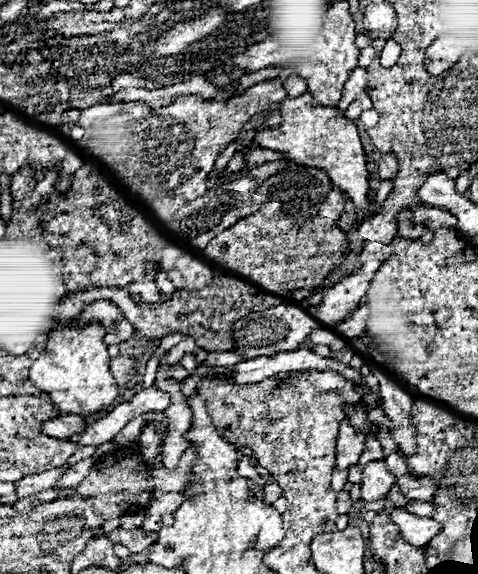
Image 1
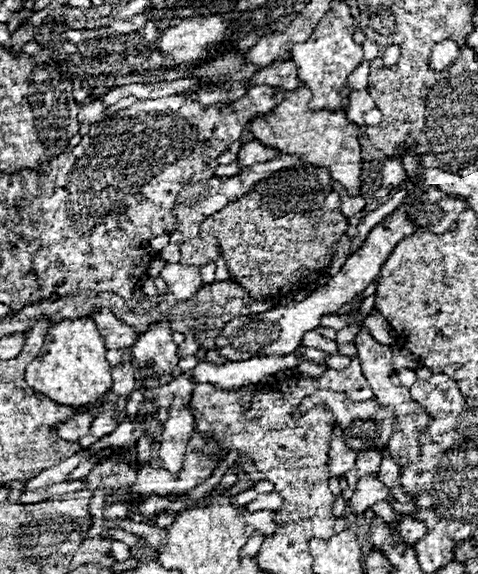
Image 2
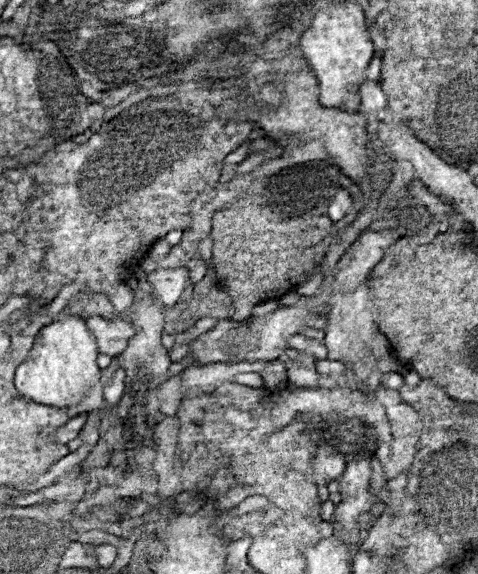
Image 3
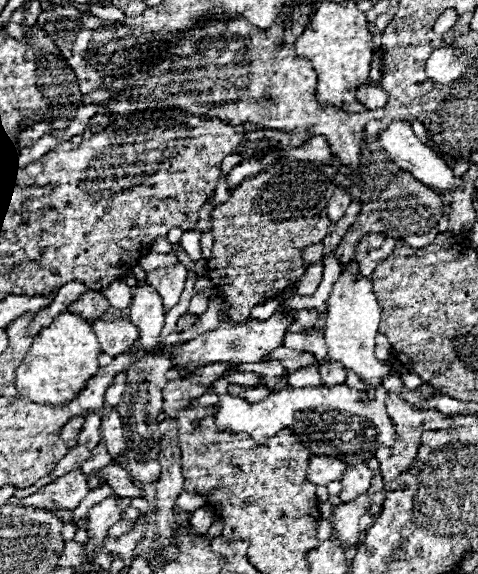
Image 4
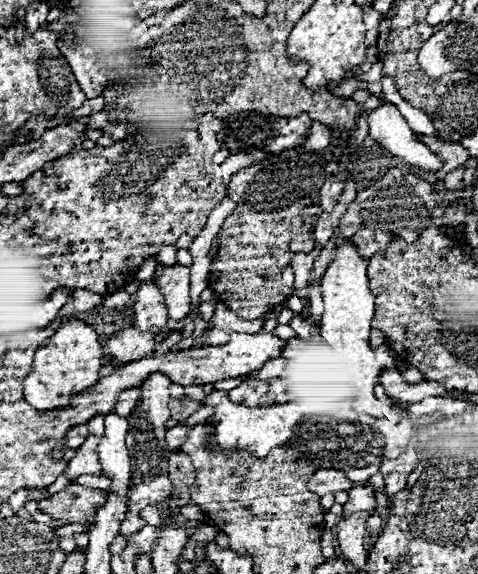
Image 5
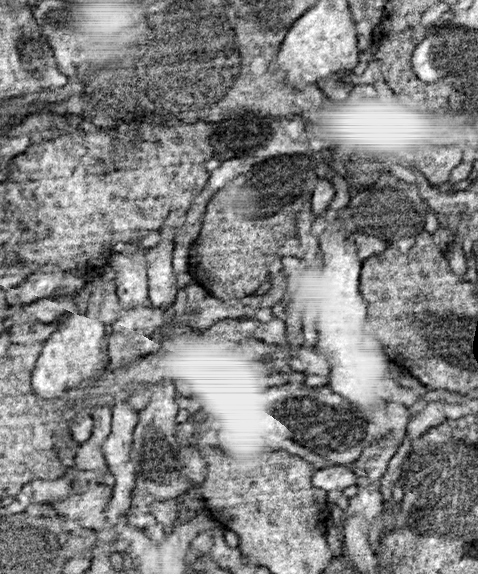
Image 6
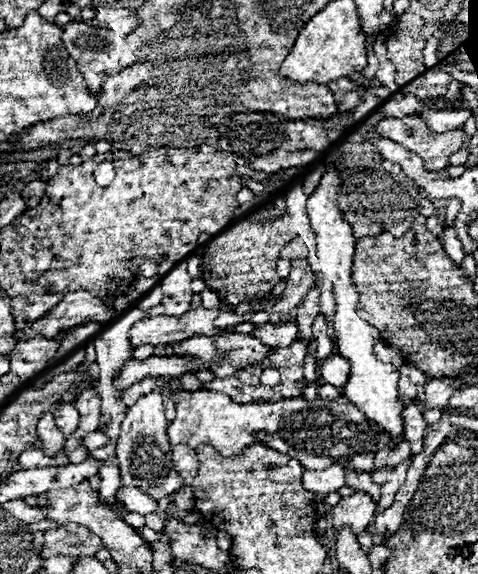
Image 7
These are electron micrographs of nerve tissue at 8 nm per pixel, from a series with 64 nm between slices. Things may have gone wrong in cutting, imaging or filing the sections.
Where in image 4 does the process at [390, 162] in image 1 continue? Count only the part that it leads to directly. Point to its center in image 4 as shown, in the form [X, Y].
[408, 210]

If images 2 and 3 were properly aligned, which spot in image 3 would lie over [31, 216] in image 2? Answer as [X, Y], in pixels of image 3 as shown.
[42, 213]

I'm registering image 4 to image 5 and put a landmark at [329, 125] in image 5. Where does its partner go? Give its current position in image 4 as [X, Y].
[335, 135]

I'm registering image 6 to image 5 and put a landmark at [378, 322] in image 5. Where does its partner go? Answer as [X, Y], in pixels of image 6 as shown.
[371, 327]

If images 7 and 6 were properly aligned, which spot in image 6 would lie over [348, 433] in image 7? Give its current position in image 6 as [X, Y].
[331, 423]

